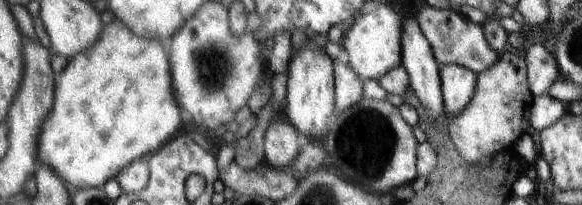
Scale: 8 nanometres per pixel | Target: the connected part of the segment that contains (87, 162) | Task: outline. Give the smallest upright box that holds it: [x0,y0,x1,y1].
[36,19,181,189]

